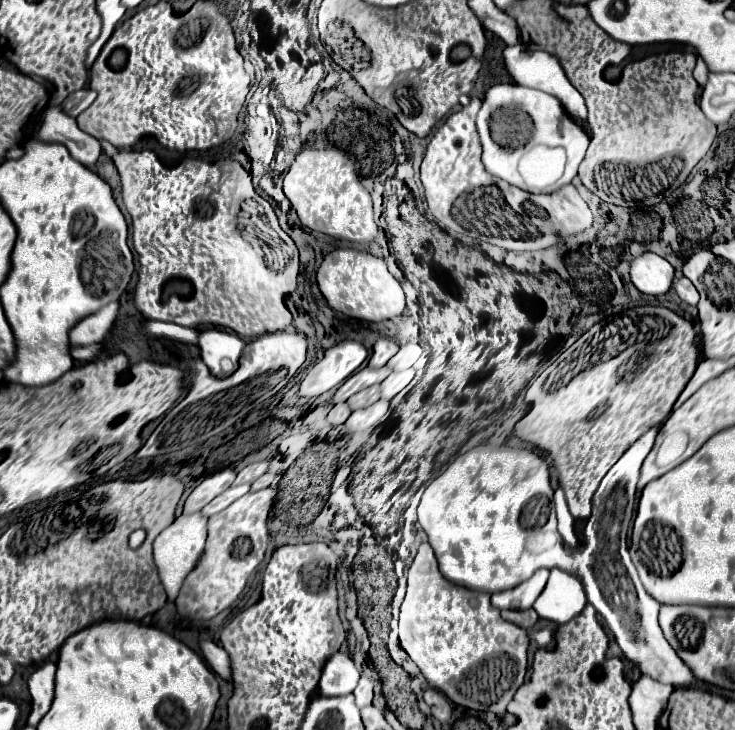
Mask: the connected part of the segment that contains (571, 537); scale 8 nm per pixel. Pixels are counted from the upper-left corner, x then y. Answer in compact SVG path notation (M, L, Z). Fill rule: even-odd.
M558 488L558 490L554 492L554 508L556 508L556 514L558 514L558 532L560 532L560 536L562 536L568 544L576 546L576 544L578 544L578 538L576 538L576 534L574 534L574 518L572 518L570 512L568 512L568 506L566 506L562 488Z

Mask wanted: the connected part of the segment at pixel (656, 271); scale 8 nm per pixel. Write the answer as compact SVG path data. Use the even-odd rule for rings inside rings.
M644 252L642 256L632 260L630 280L642 294L660 296L666 294L672 286L674 268L670 262L654 252Z

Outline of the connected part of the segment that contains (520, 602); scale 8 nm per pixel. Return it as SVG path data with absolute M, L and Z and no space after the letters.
M548 570L536 572L530 580L522 582L516 588L504 590L504 592L494 592L492 594L492 604L496 608L510 608L510 610L526 610L530 608L536 598L542 594L544 586L548 582Z

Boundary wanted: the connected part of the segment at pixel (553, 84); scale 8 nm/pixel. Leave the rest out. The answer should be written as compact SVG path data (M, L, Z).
M522 44L506 46L506 50L504 50L504 66L506 66L508 74L514 78L516 84L530 86L530 88L536 88L536 90L542 90L542 92L548 92L548 94L556 96L558 100L562 100L564 110L570 116L574 116L578 120L586 120L586 106L584 106L582 94L568 82L562 66L558 64L558 60L552 54L548 54L543 50L532 52L524 48Z

